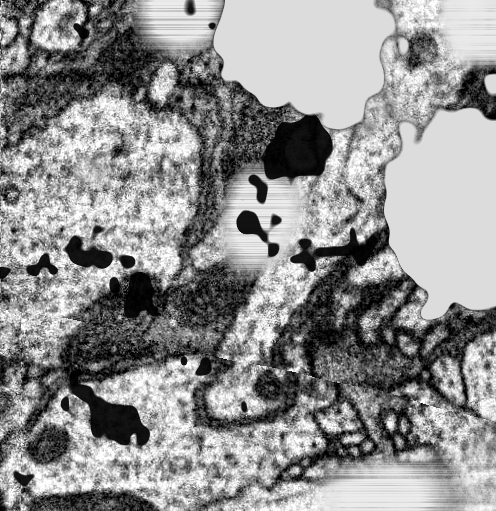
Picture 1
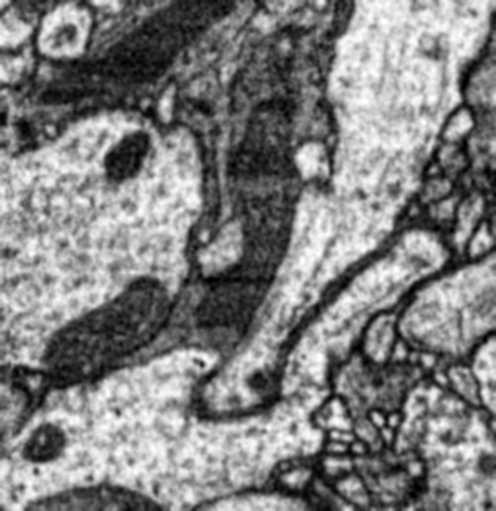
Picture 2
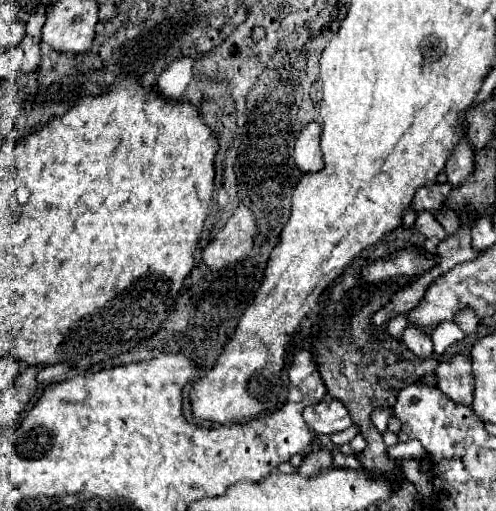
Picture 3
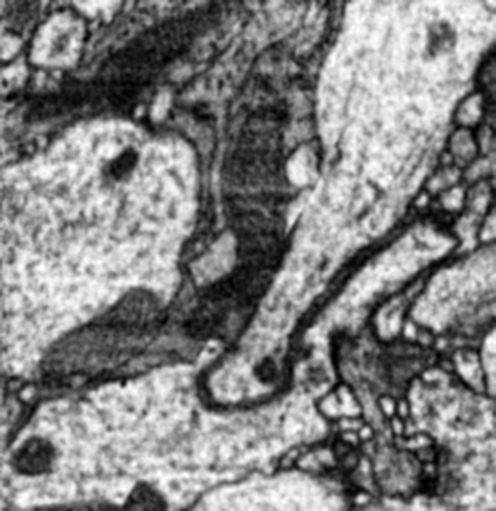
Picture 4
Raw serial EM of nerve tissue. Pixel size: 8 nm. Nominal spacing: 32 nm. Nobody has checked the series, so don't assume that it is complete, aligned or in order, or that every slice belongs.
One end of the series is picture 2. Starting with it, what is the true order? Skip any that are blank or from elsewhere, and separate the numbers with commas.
2, 4, 1, 3

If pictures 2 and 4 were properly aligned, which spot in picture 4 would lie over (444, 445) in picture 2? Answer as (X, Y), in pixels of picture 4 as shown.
(453, 432)

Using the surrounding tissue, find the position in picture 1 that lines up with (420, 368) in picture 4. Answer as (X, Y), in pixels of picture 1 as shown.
(401, 379)

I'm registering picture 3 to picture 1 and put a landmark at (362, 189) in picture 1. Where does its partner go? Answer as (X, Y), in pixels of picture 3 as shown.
(372, 191)

